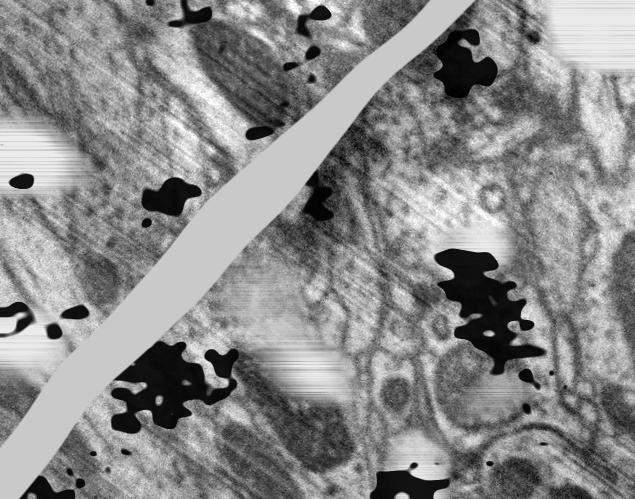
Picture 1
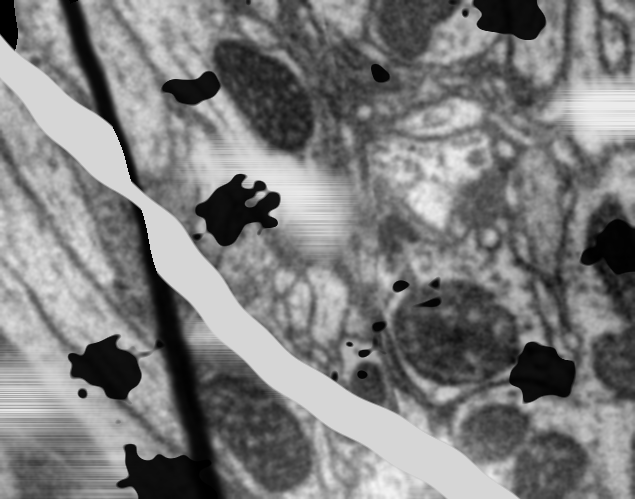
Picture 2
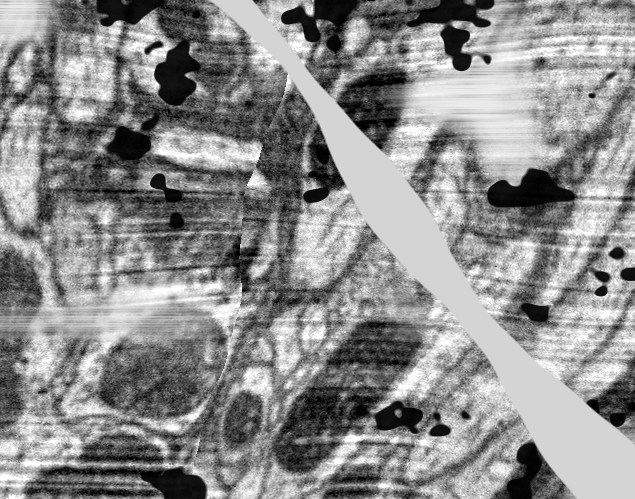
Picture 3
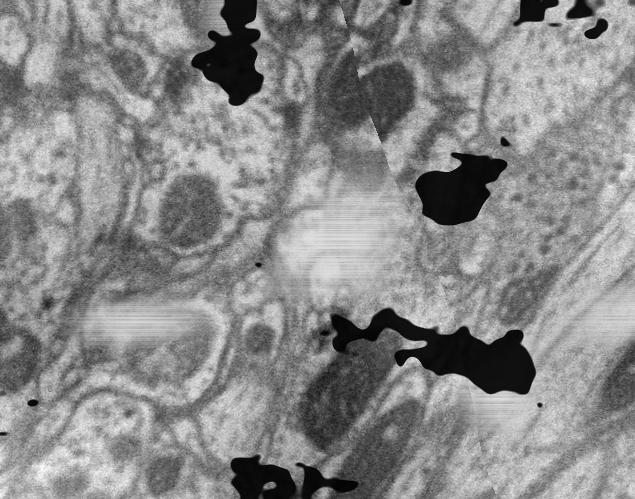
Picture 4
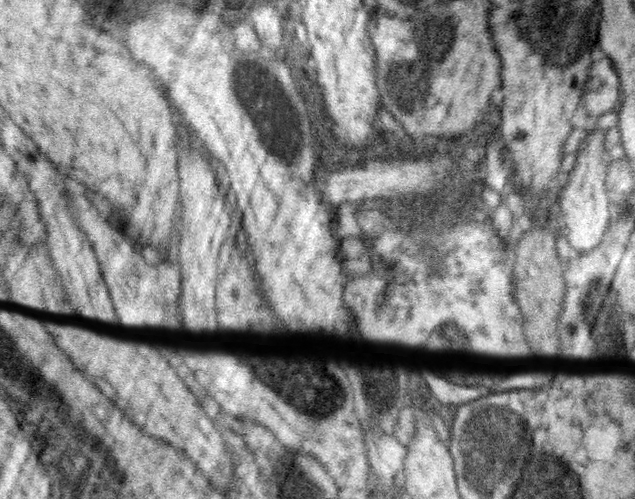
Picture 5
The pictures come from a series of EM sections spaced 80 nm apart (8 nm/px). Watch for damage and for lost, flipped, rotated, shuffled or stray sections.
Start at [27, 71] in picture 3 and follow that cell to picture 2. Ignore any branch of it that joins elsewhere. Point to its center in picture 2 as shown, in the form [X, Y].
[615, 34]

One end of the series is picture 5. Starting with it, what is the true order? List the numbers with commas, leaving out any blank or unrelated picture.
5, 3, 2, 1, 4

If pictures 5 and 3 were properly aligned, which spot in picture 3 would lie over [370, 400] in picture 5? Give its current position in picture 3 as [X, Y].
[253, 456]

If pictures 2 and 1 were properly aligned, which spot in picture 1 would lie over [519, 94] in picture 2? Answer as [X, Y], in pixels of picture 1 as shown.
[533, 132]

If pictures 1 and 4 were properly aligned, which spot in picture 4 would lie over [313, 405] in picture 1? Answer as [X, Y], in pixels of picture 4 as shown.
[332, 378]

